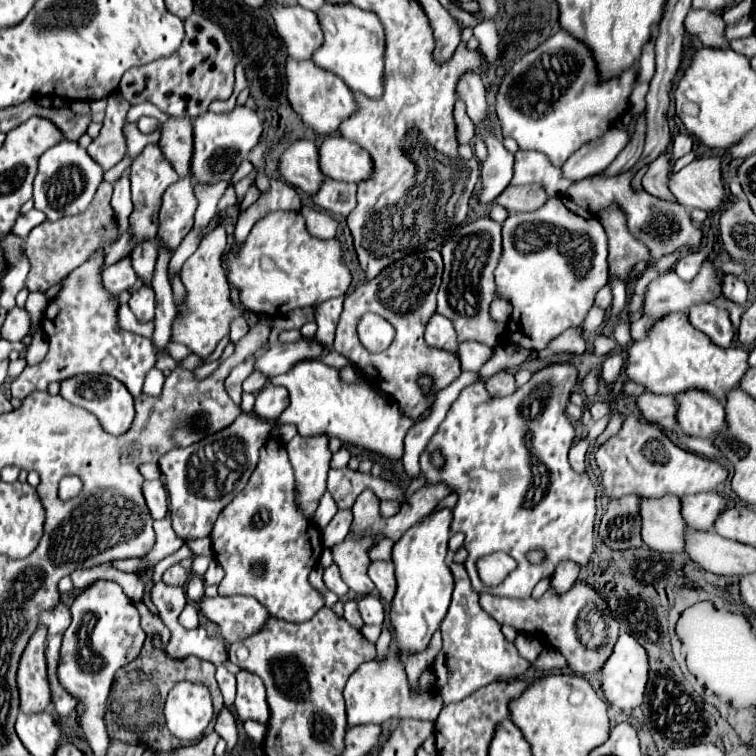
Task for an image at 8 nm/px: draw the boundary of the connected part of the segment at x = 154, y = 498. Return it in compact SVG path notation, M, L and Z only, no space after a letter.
M145 481L143 495L153 519L163 519L167 515L167 491L159 481Z

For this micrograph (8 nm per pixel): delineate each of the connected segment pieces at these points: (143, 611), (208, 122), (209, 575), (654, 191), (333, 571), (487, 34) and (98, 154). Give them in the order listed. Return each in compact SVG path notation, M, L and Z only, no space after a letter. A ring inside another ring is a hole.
M137 601L137 603L133 603L135 607L137 607L137 611L139 611L139 617L141 617L141 627L143 627L143 631L147 631L147 633L153 633L153 631L159 631L161 633L161 639L163 639L163 643L169 643L169 631L167 631L167 627L161 623L161 619L159 619L159 615L155 615L143 601Z
M237 105L229 113L211 113L199 115L193 121L193 135L195 135L195 151L193 151L193 183L215 183L219 179L229 179L239 163L247 159L249 151L259 143L259 137L263 133L265 121L257 113L257 109L249 105Z
M211 561L211 565L209 565L209 571L203 575L207 585L219 585L219 583L221 583L221 579L223 579L223 573L219 573L219 571L221 571L221 567L217 567L217 565L219 565L217 561Z
M667 155L657 157L653 163L649 163L647 173L643 175L643 189L659 199L675 199L671 191L667 189L667 177L671 173L671 165Z
M331 565L331 567L327 567L325 569L325 573L323 573L323 581L325 581L325 585L331 589L331 591L335 591L339 597L343 597L347 591L349 591L349 587L343 583L343 579L339 577L339 569L337 569L337 565Z
M485 21L485 23L479 23L475 29L473 29L475 37L479 39L479 51L485 59L485 63L489 67L493 67L499 59L499 35L497 35L497 29L495 29L495 23L493 21Z
M107 97L107 111L103 129L97 139L87 147L87 153L101 165L103 171L109 171L125 157L125 137L123 137L123 121L127 115L127 107L117 97Z

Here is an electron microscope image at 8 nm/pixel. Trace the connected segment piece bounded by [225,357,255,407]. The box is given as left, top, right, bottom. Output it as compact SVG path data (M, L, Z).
M247 357L241 365L237 365L237 367L231 371L229 377L225 379L225 389L227 389L229 397L233 399L233 403L235 403L237 407L241 407L241 395L243 395L241 385L243 385L243 381L245 381L253 371L255 371L255 357Z

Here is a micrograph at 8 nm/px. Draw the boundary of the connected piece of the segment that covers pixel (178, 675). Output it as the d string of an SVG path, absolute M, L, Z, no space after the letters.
M145 645L141 657L127 667L127 673L131 673L131 675L125 675L127 679L133 679L133 683L139 683L137 685L139 693L127 693L129 685L125 683L125 693L111 693L109 695L109 711L105 715L105 725L107 725L109 737L115 737L119 741L145 743L157 753L167 753L169 749L183 745L179 739L175 739L167 731L167 725L165 725L163 713L161 713L167 693L171 691L171 687L175 683L181 683L181 681L203 683L211 691L215 713L219 713L223 707L223 697L221 697L221 691L215 681L215 665L209 661L201 661L197 657L171 659L165 651L155 651L155 649L151 649L151 645Z

